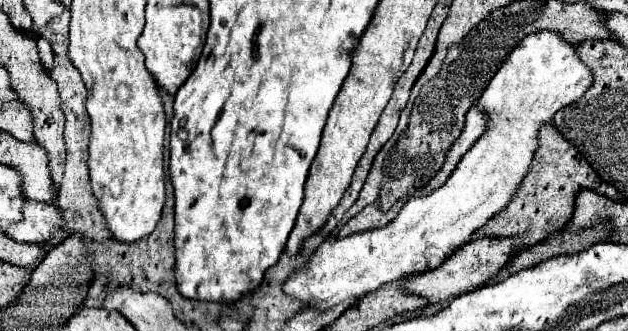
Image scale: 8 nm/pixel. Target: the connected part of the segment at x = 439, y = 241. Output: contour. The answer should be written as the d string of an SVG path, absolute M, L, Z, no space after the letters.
M539 31L527 35L519 47L513 49L513 53L505 59L501 69L493 75L489 81L487 89L481 93L477 107L485 113L487 117L487 129L475 141L475 147L471 147L449 179L433 189L427 195L413 195L405 205L401 207L399 215L387 223L381 229L371 229L363 233L355 233L345 239L335 239L335 241L325 241L313 255L311 259L301 265L285 283L283 291L307 307L313 307L317 311L325 311L345 299L361 299L363 295L375 291L377 287L397 281L407 275L423 273L437 269L445 259L449 259L453 253L457 253L461 247L465 247L471 239L471 235L483 227L493 215L503 211L507 203L513 199L519 183L529 171L529 165L533 161L533 153L537 149L537 143L531 143L531 137L535 139L539 133L539 127L545 123L551 123L553 115L579 99L593 83L593 73L591 69L581 63L581 59L575 55L575 47L559 37L559 33L553 31Z

